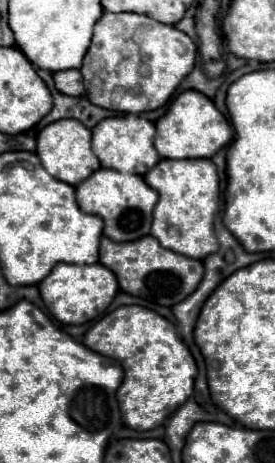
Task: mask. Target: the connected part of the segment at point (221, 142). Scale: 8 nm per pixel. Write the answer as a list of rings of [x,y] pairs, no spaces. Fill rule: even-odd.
[[[183,91],[155,125],[155,149],[163,159],[211,159],[233,139],[233,127],[217,111],[213,101],[199,91]]]

